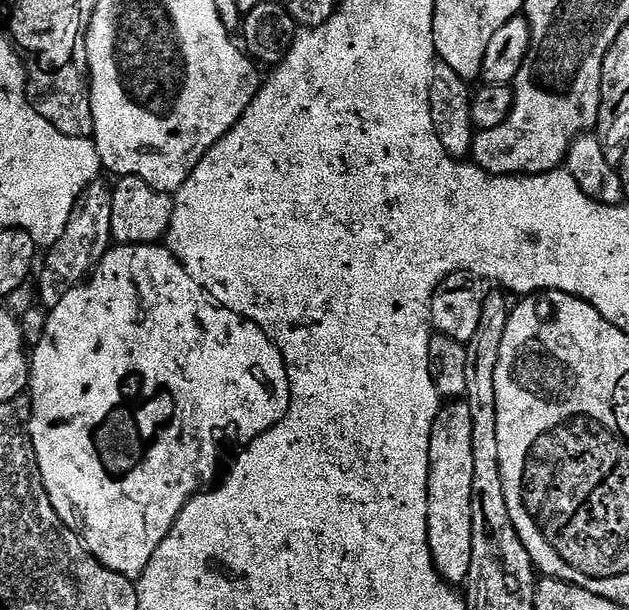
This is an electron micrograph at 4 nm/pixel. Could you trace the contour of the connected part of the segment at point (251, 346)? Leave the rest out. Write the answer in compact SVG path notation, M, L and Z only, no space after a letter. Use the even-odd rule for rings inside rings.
M152 244L146 247L145 253L128 252L119 248L114 252L108 252L86 281L71 287L67 295L59 299L56 306L50 307L42 338L34 343L35 354L33 350L29 358L31 364L29 446L33 454L35 450L35 462L39 465L37 477L41 489L54 517L63 518L62 525L66 529L78 537L79 534L83 537L82 545L85 550L87 545L86 553L96 558L102 566L107 566L118 574L127 574L134 562L146 564L153 556L153 552L157 552L163 537L171 531L171 526L179 513L200 489L199 482L206 480L207 465L215 454L215 445L225 441L230 430L239 444L252 442L257 436L276 426L286 416L291 403L287 365L283 363L281 352L268 338L267 333L257 324L248 322L242 314L235 314L232 310L211 308L215 310L207 314L207 306L209 307L209 302L204 291L166 245ZM143 514L152 514L155 517L155 531L148 538L127 538L127 534L134 532L135 522L141 521Z

